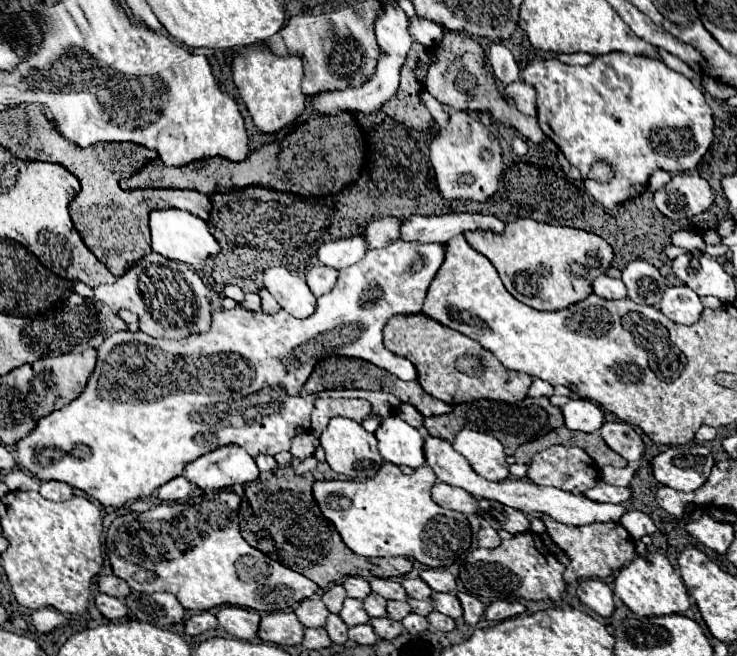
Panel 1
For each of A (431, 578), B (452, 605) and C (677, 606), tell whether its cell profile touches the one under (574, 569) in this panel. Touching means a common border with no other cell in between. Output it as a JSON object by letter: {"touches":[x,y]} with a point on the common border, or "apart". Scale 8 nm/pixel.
{"A":"apart","B":"apart","C":{"touches":[632,559]}}

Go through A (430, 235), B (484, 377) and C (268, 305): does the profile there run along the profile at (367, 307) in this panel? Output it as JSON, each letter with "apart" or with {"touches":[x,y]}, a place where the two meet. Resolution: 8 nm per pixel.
{"A":{"touches":[421,243]},"B":{"touches":[394,351]},"C":{"touches":[270,313]}}

